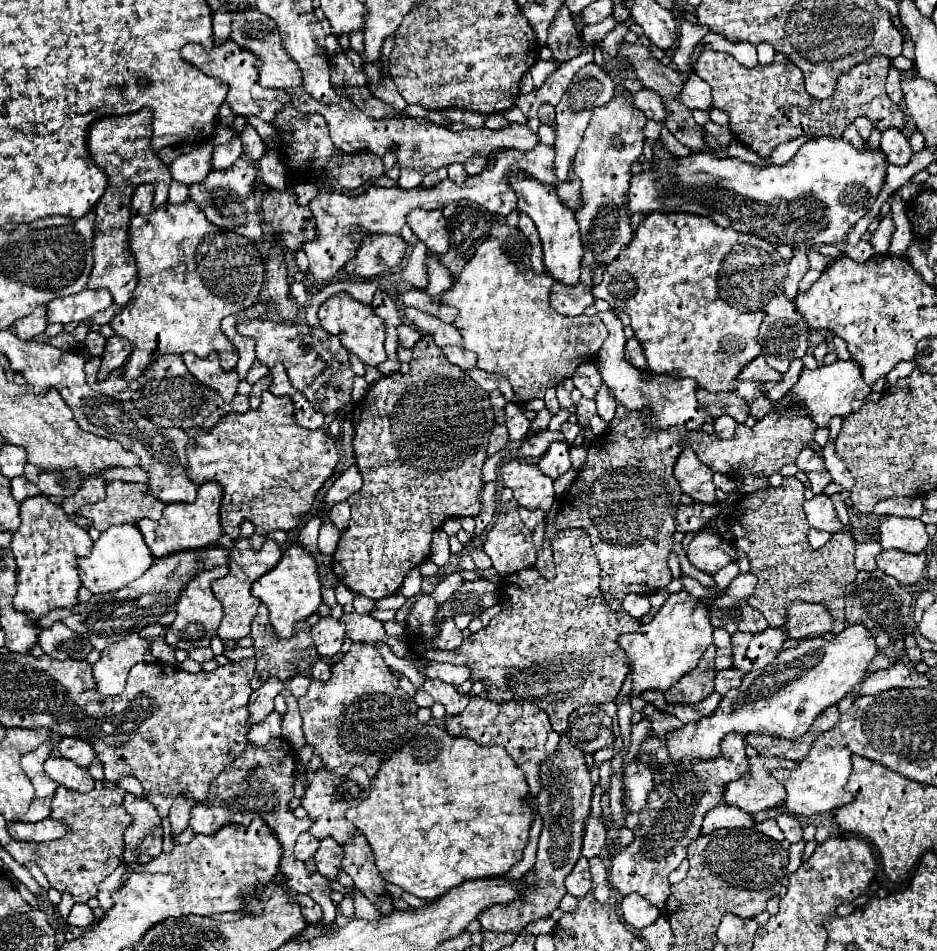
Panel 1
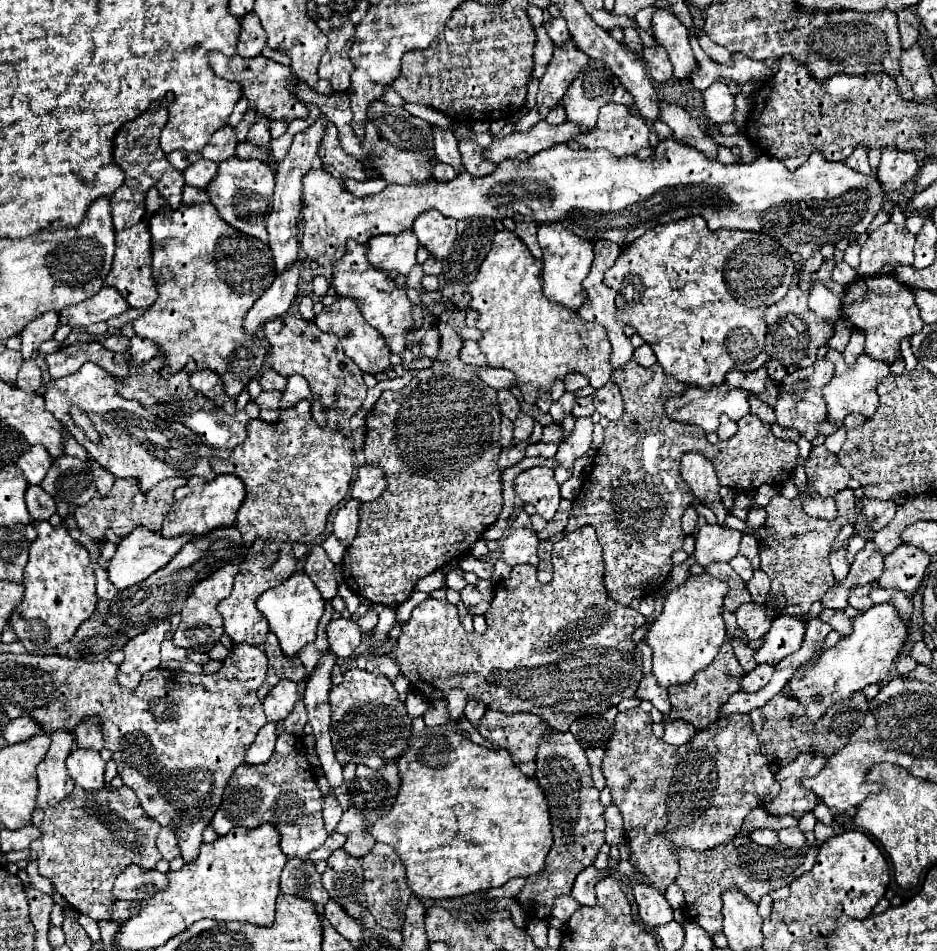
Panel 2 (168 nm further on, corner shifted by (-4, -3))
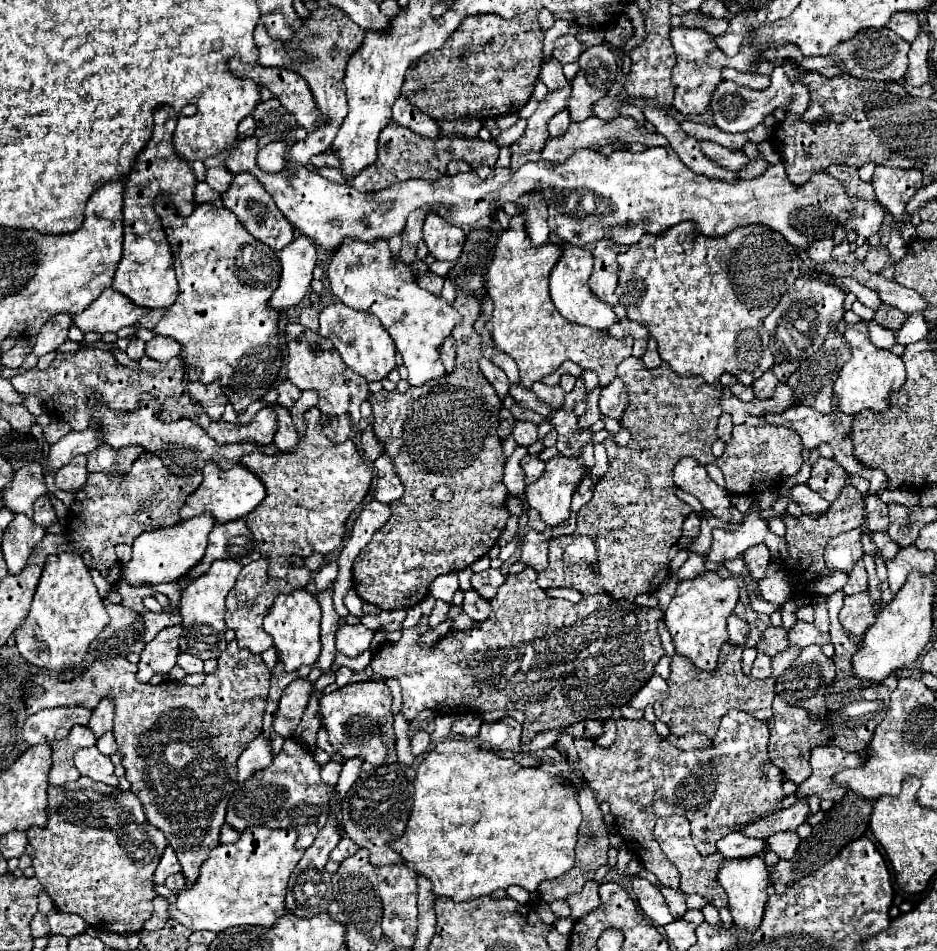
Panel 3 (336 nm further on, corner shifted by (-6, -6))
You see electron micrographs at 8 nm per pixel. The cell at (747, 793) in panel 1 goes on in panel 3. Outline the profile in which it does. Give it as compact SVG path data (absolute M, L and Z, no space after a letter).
M816 746L816 752L810 754L812 774L796 788L796 798L808 800L818 796L820 800L840 800L846 790L842 786L834 786L834 774L860 764L862 756L856 752L846 752L836 746Z

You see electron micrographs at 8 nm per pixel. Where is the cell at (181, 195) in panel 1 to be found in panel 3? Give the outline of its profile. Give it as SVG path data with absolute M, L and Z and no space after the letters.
M198 182L196 184L196 190L194 190L194 200L196 204L214 204L214 206L220 206L220 194L214 192L206 182Z

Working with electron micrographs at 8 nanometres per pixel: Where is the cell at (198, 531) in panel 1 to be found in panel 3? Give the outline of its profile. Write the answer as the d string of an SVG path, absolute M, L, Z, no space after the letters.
M206 464L204 466L204 480L198 486L196 492L192 492L186 500L186 504L182 504L180 508L180 518L188 520L194 516L200 516L204 512L212 514L216 522L224 524L224 522L234 522L244 518L248 512L252 512L266 496L266 490L262 486L262 482L244 466L234 466L230 470L220 470L216 464Z

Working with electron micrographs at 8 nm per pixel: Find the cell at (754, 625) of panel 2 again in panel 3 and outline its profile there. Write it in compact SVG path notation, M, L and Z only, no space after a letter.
M736 614L728 616L728 634L730 634L730 644L742 646L748 640L748 624L746 620L738 618Z

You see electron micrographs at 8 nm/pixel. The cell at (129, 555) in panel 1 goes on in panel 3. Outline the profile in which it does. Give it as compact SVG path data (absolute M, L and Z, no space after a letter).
M202 514L190 520L182 520L174 526L166 526L162 530L152 530L140 534L132 542L132 558L122 568L122 580L130 586L142 584L160 584L160 582L176 582L182 574L186 574L192 566L196 566L204 550L208 546L208 532L214 526L214 518L210 514Z

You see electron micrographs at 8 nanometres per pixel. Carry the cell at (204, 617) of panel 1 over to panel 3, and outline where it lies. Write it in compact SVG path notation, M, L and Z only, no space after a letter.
M216 560L204 576L192 580L192 584L188 584L188 588L182 592L182 604L180 604L180 616L184 618L182 636L180 636L182 652L202 660L210 660L210 658L218 658L220 652L226 648L226 640L224 640L226 596L234 588L240 570L242 566L234 560Z

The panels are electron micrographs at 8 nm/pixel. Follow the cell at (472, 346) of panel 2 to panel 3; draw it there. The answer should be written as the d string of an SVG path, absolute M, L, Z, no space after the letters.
M482 358L478 364L480 364L480 370L482 370L482 374L486 376L486 380L494 386L496 394L498 394L500 398L504 398L506 392L508 392L508 386L510 386L510 382L508 382L504 370L502 370L500 366L492 364L492 362L486 360L486 358Z

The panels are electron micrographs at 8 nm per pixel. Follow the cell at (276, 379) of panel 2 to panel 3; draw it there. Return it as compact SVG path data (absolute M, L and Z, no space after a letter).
M282 380L282 382L276 386L276 390L278 390L278 404L284 406L284 408L288 408L288 410L294 406L294 402L296 402L298 396L300 396L300 390L294 388L294 384L290 384L288 380Z

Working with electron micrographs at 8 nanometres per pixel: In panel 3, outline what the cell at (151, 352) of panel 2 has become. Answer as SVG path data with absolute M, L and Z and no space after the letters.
M154 336L148 344L146 344L146 356L150 356L152 360L158 362L168 362L172 356L180 354L180 344L172 338L164 338L164 336Z

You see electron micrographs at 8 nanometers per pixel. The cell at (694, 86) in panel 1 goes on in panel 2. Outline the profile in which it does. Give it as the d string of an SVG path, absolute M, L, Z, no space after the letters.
M714 81L712 87L704 91L704 103L706 103L706 115L714 123L732 123L734 121L734 103L736 95L730 93L728 85L724 81Z

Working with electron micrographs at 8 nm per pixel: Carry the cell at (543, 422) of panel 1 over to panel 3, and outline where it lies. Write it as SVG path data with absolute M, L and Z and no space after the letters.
M580 378L580 380L576 380L574 390L572 390L570 394L566 394L566 400L564 400L566 410L574 410L574 406L576 406L578 402L582 402L584 398L586 398L586 388L584 388L584 380Z

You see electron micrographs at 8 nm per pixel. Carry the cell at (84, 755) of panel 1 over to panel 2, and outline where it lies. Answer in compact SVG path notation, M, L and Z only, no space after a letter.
M96 717L76 725L74 733L76 733L76 747L80 747L80 749L96 749L96 751L100 751L104 747L102 745L100 721Z

